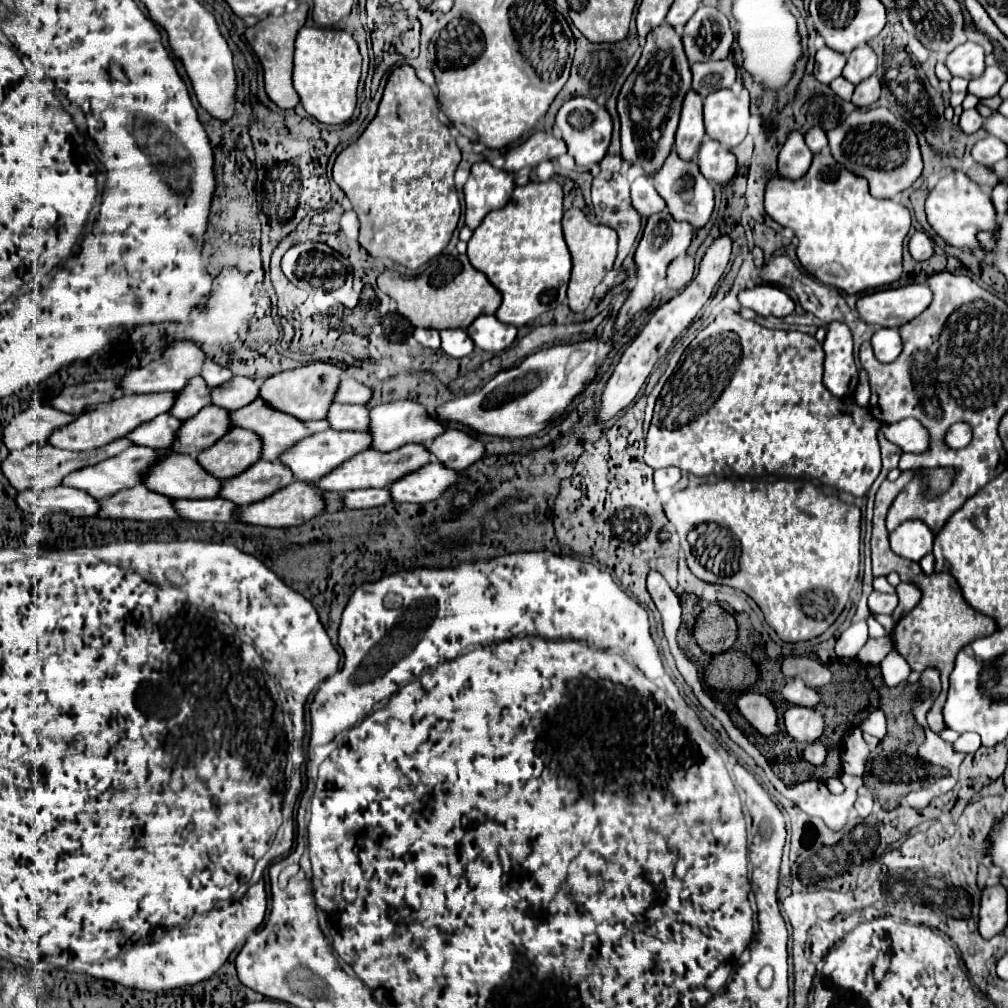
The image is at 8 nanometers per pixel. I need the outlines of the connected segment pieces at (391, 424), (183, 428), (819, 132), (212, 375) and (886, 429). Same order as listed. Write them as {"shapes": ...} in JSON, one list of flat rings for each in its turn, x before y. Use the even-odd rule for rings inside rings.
{"shapes":[[[416,401,384,403,384,405,378,405,370,411,370,423,368,423,368,433,372,435,370,449,386,453,386,451,394,451,394,449,398,449,402,445,408,445,408,443,432,441,432,437,440,435,444,429,446,429,446,425,428,417,426,409]],[[206,405,200,413,182,421,176,431,172,451,184,455,196,455,208,445,214,445,224,433,228,433,228,411]],[[818,125,812,127,812,129,808,129,808,133,806,133,806,145,810,147,812,153,820,153,828,145,828,139,826,139,824,129,818,127]],[[204,361,204,369,202,369,202,373,200,373,202,377,204,377,204,381,210,385,210,387,216,387,216,385,220,385,220,383,224,383,224,381,228,381,230,379,230,371,228,369,224,369,222,371,222,367,220,365,216,365,214,361]],[[904,419,894,425,882,425,882,433,904,453,920,455,930,449,930,435,916,419]]]}

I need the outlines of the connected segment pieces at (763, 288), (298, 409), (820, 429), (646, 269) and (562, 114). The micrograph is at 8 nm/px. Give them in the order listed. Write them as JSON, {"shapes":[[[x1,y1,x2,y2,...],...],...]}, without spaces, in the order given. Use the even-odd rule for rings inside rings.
{"shapes":[[[756,285,738,293,742,307,756,311,762,317,786,317,794,311,794,301,774,285]],[[312,363,268,377,262,383,258,397,272,409,288,413,300,421,324,419,328,413,328,405,332,405,332,393,336,393,336,381,340,381,340,377,342,377,340,367,330,363]],[[724,309,716,315,716,319,702,329,694,341,686,347,686,351,682,353,674,373,666,379,660,397,656,401,654,407,654,417,652,417,652,425,646,437,646,455,644,461,652,467,658,469,654,471,654,487,659,495,668,494,666,487,658,483,656,479,656,471,666,471,672,469,672,486,674,486,681,478,681,471,684,473,692,473,696,477,708,477,708,475,722,475,722,477,730,477,730,475,738,475,738,477,762,477,762,475,772,475,772,473,780,473,780,475,788,475,788,477,804,477,810,475,814,479,818,479,822,485,834,487,838,493,848,493,852,497,864,497,866,491,872,487,872,483,876,481,882,463,880,463,880,447,878,447,878,439,876,433,880,429,880,423,870,415,870,411,866,409,846,409,846,403,842,403,842,399,834,397,832,393,828,393,828,389,822,385,822,363,824,363,824,351,822,344,816,341,814,337,800,333,800,331,772,331,766,327,760,327,756,321,746,321,740,319,738,313,734,313,732,309]],[[668,211,662,213,654,213,648,217,642,241,636,249,636,283,632,285,626,303,622,305,618,319,616,319,616,329,620,329,622,325,626,325,630,319,636,319,646,307,650,307,652,299,654,299,654,285,658,279,666,277,666,267,672,259,680,257,686,253,686,249,690,247,690,239,692,239,694,227,688,221,674,221,672,215]],[[574,97,566,101,560,111,556,113,556,129,560,131,564,143,568,145,568,153,574,157,578,167,586,167,592,163,600,163,606,155,612,135,612,119,604,107,600,107,594,99,588,97]]]}

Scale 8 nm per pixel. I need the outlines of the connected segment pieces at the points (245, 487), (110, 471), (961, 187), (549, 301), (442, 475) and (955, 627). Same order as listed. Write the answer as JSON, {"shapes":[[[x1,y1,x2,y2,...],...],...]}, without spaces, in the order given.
{"shapes":[[[256,461,256,465,250,465,246,471,224,479,218,495,234,505,250,505,270,497,292,483,292,479,292,471,286,465,280,465,280,461]],[[130,445,128,449,124,449,124,451,122,451,120,455,116,455,116,457,110,457,110,459,100,461,100,463,96,463,96,465,82,467,82,469,78,469,78,471,68,473,68,477,62,479,62,485,64,485,64,487,72,487,72,489,82,489,82,491,86,491,88,495,92,495,94,499,110,497,112,493,118,493,120,489,130,489,132,485,140,485,140,475,148,469,148,465,150,465,152,461,156,461,156,457,162,457,162,451,152,453,152,449,144,449,144,447]],[[954,171,936,183,936,187,930,191,926,199,926,215,928,215,928,223,948,245,974,249,976,253,984,253,980,251,980,245,976,245,976,233,998,229,996,211,990,201,990,195,982,191,978,183,970,181,962,171]],[[554,179,550,181,530,181,522,187,514,187,510,201,506,207,496,209,494,213,488,213,484,221,478,225,478,229,472,233,472,239,468,241,468,259,470,263,482,271,488,281,502,293,502,305,496,311,496,317,504,323,512,323,516,327,526,325,528,321,536,319,538,315,558,307,566,299,566,287,570,279,572,259,568,253,568,247,562,237,562,187]],[[430,461,428,465,400,477,390,485,392,501,408,501,408,503,428,503,438,499,450,485,458,479,458,471,444,469,438,461]],[[923,469,920,471,904,471,900,473,898,481,884,481,876,493,876,503,874,503,874,531,872,531,871,537,871,560,872,571,874,575,888,575,892,571,896,571,900,575,902,581,906,583,914,583,920,591,922,591,922,597,920,597,920,603,908,613,904,615,904,619,900,619,894,627,894,645,896,645,896,651,908,661,910,669,912,671,922,671,924,667,928,665,936,665,942,673,942,683,944,683,944,691,940,693,940,697,936,699,934,707,930,709,928,713,928,725,934,733,942,733,946,729,946,723,944,723,944,717,942,717,942,707,944,707,944,701,946,701,946,685,948,685,948,675,954,667,954,659,958,655,958,651,968,645,970,641,974,639,980,639,980,637,986,637,986,635,992,635,996,629,998,629,998,623,972,609,966,599,962,597,962,591,960,591,960,585,956,583,956,579,948,573,938,573,938,575,926,575,918,563,914,561,908,561,908,559,902,559,898,557,890,545,888,545,888,531,886,531,886,515,888,515,888,509,892,505,892,501,896,499,896,495,908,485,908,481,911,481,915,475,923,475,926,482,925,495,928,497,934,497,942,491,946,491,952,483,952,475,954,471,952,469]]]}

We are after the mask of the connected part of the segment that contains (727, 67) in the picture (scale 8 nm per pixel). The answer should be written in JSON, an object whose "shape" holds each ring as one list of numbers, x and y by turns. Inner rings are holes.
{"shape":[[722,59,722,61,706,61,706,63,694,63,692,65,692,89,696,89,702,97,708,93,714,93,718,89,732,87,736,81,736,65,734,61]]}

